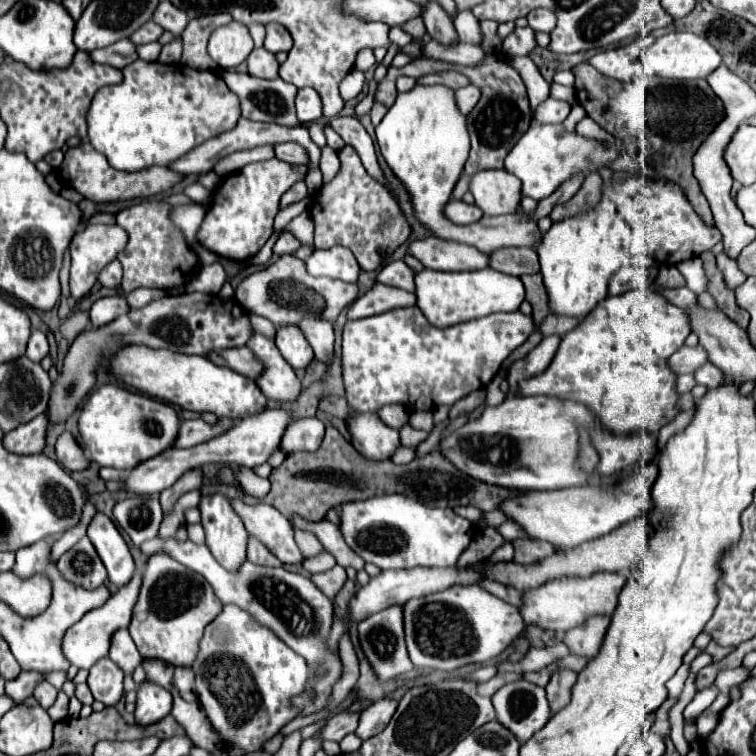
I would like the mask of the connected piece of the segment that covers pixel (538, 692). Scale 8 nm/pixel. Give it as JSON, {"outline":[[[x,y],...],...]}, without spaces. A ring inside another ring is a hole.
{"outline":[[[514,681],[500,687],[492,697],[496,719],[510,729],[520,743],[532,737],[550,719],[544,687],[530,681]]]}

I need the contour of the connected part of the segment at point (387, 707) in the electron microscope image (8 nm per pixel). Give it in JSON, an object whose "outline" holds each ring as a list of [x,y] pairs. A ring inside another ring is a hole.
{"outline":[[[384,697],[384,699],[380,699],[380,701],[374,701],[374,703],[362,713],[360,725],[358,725],[358,729],[356,729],[358,737],[370,739],[370,737],[378,735],[380,731],[384,731],[386,725],[388,725],[388,721],[392,719],[396,707],[398,707],[398,701],[396,701],[396,699],[390,699],[390,697]]]}

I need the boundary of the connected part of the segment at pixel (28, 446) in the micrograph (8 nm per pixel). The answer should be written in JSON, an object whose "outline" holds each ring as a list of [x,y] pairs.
{"outline":[[[40,413],[30,423],[24,423],[16,427],[14,431],[4,435],[4,447],[18,455],[32,455],[42,453],[46,447],[48,437],[48,417],[46,413]]]}

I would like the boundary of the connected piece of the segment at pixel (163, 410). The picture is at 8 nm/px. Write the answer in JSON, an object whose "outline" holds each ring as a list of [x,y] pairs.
{"outline":[[[104,385],[96,389],[88,397],[78,419],[78,429],[90,459],[102,467],[106,465],[118,471],[132,471],[138,463],[172,447],[178,437],[178,427],[180,419],[172,405],[138,393],[128,393],[120,385]]]}

